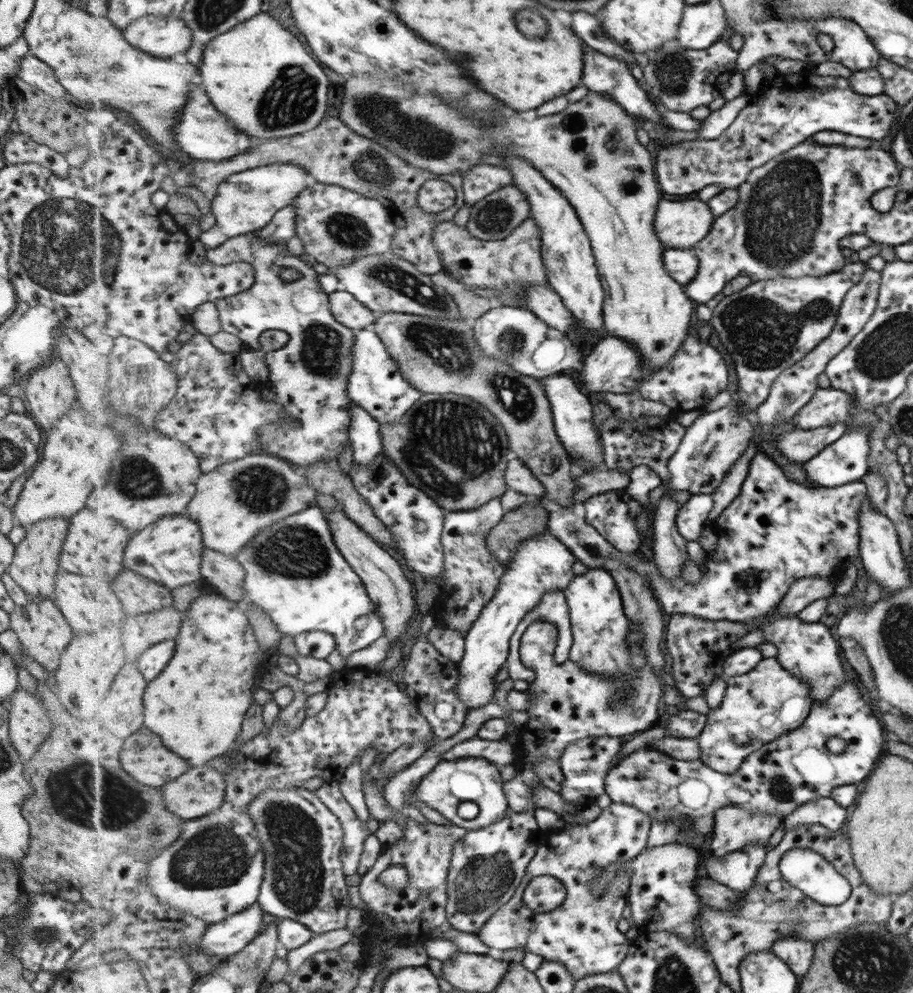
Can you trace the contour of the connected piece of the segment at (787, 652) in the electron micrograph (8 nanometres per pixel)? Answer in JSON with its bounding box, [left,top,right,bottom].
[756,615,845,702]

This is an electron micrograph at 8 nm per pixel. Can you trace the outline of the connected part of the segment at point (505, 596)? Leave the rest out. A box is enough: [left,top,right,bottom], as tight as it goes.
[456,530,579,710]

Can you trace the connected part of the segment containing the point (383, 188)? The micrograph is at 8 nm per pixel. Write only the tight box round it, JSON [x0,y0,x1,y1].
[189,117,466,274]

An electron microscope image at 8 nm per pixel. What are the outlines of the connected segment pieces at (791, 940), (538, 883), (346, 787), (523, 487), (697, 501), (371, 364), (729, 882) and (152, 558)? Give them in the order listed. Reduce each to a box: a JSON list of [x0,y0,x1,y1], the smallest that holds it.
[[771,935,812,977],[524,875,567,913],[338,758,370,825],[506,457,545,498],[677,494,714,543],[348,327,424,425],[699,844,766,896],[125,513,206,590]]

